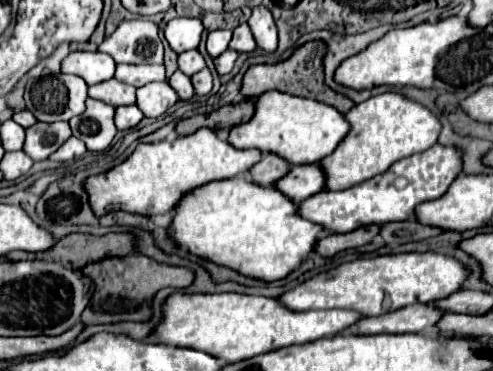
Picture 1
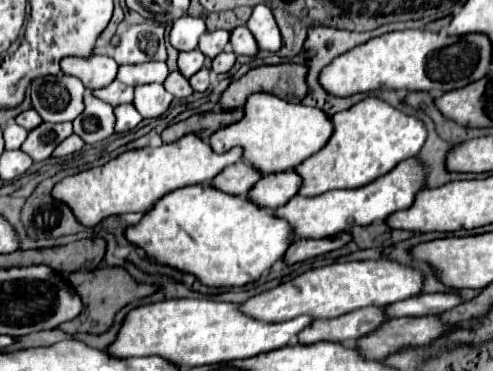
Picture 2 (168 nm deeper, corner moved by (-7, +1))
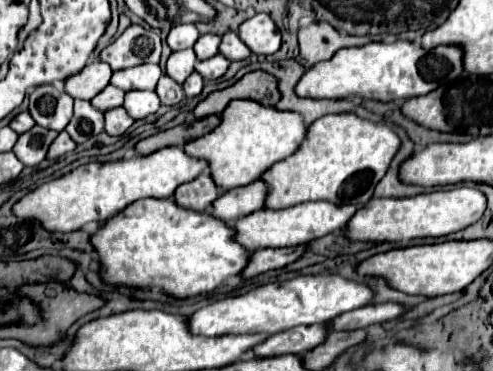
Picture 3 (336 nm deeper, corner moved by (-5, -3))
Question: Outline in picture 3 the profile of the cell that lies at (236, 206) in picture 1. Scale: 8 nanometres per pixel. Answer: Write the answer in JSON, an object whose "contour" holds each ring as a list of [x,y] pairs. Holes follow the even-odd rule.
{"contour":[[[141,199],[117,213],[91,237],[101,259],[101,275],[111,285],[163,287],[173,297],[215,291],[225,279],[243,273],[251,251],[235,241],[235,227],[207,211],[189,211],[169,199]]]}

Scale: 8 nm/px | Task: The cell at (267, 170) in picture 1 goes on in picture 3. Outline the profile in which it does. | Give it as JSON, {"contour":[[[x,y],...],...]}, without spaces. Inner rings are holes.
{"contour":[[[203,173],[197,179],[177,187],[173,199],[181,205],[181,207],[189,207],[195,211],[209,211],[209,207],[213,205],[213,201],[217,197],[221,197],[225,191],[221,187],[217,187],[217,183],[213,183],[211,173]]]}

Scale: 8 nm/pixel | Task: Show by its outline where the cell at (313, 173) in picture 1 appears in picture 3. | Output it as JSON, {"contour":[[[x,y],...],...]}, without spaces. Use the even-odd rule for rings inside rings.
{"contour":[[[255,181],[245,187],[229,189],[225,191],[215,203],[213,203],[213,215],[223,219],[225,223],[235,223],[241,217],[249,215],[251,211],[265,209],[265,199],[267,199],[267,183],[265,181]]]}

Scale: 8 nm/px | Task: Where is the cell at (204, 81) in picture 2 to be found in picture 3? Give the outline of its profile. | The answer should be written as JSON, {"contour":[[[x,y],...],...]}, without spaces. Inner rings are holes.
{"contour":[[[193,71],[193,73],[187,77],[187,81],[183,83],[183,91],[185,91],[187,97],[197,97],[197,95],[201,95],[201,91],[203,91],[203,77],[201,77],[197,71]]]}

